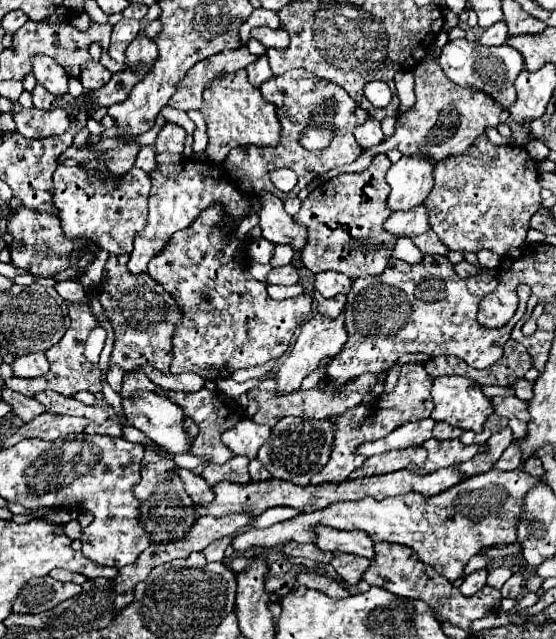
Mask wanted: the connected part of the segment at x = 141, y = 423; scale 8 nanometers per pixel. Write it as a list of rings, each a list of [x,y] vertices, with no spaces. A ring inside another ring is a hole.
[[[139,391],[139,393],[135,393],[133,399],[123,399],[123,409],[125,409],[127,423],[133,425],[133,427],[137,427],[139,431],[143,431],[151,441],[155,441],[159,447],[167,449],[167,453],[187,455],[191,451],[193,439],[189,437],[187,429],[183,427],[183,423],[185,423],[183,411],[179,409],[179,405],[175,405],[173,401],[169,401],[165,395]]]

